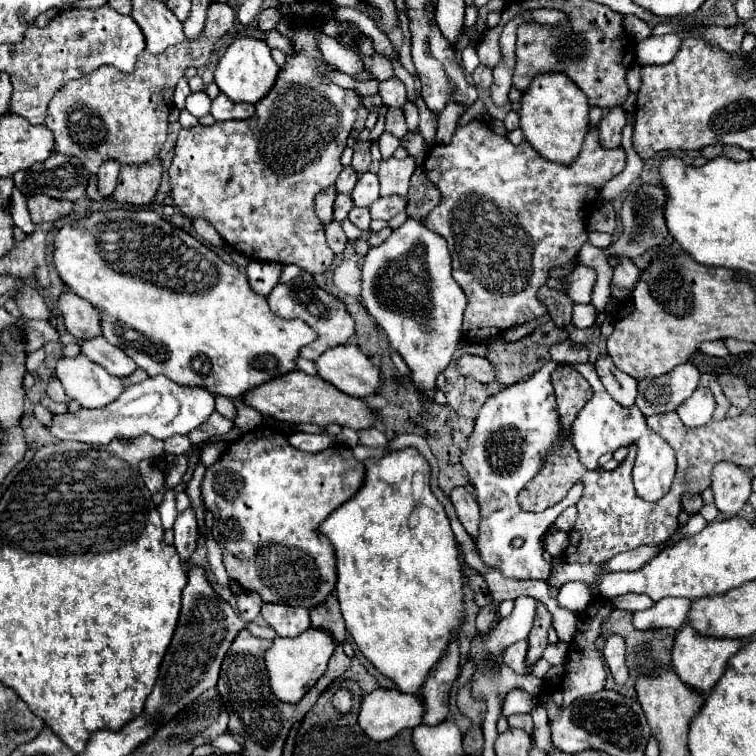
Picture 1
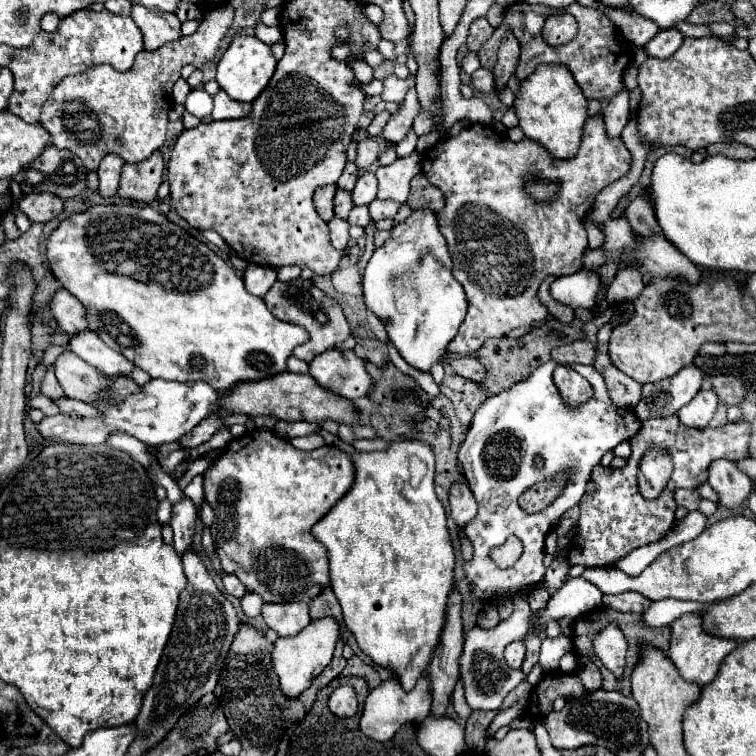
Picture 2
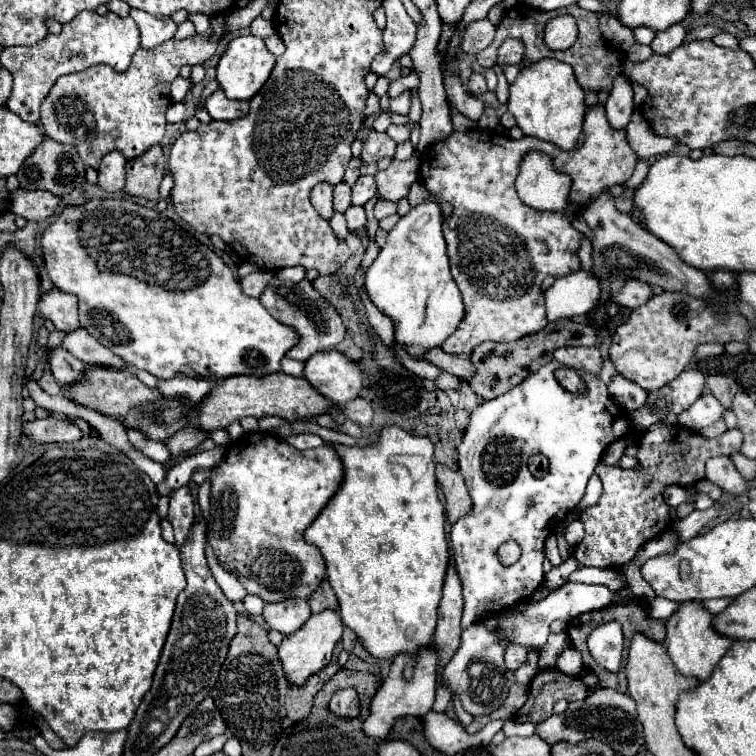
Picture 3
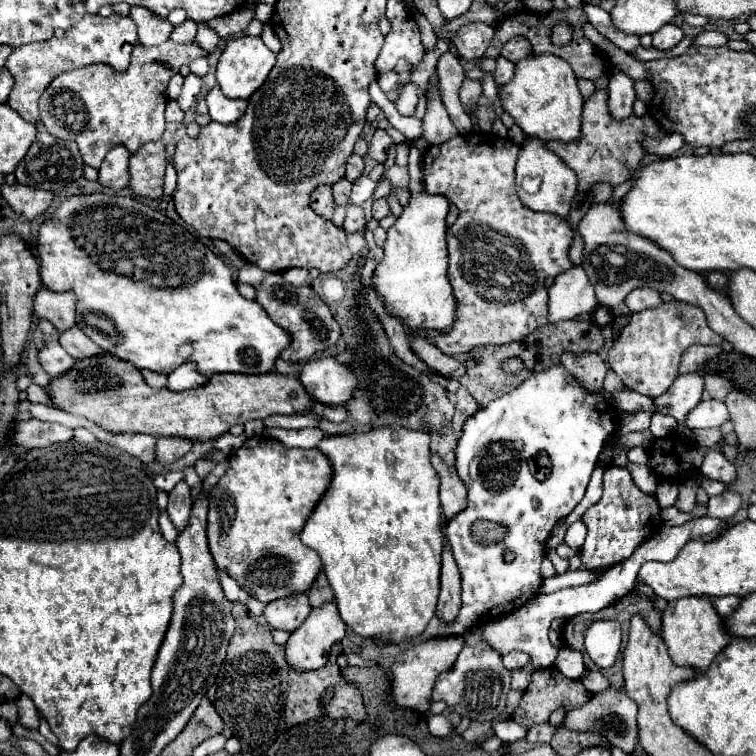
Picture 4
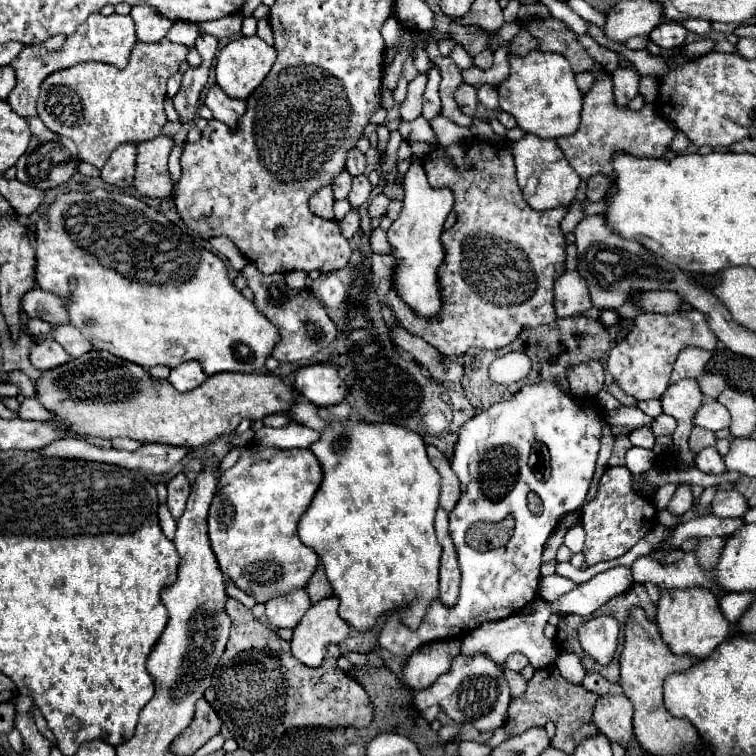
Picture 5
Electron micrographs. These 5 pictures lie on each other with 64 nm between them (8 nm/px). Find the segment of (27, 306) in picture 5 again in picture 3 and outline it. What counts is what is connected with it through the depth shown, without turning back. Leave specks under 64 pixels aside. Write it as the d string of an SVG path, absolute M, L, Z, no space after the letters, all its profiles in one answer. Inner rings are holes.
M52 288L40 296L38 310L44 318L52 320L56 330L72 332L80 328L78 300L74 294L66 294L66 292L60 292L58 288Z

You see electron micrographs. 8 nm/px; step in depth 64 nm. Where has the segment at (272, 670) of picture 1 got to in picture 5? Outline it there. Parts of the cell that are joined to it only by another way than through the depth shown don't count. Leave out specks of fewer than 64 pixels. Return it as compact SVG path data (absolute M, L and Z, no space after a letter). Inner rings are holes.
M338 596L314 602L294 628L290 640L292 654L306 666L320 666L330 644L340 644L348 638L350 624L338 614Z

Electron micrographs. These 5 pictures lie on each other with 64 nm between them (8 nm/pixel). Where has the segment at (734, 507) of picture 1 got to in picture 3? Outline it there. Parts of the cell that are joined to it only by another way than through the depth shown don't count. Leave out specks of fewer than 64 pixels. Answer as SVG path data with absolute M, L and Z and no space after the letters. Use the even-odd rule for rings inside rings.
M712 456L706 462L706 478L730 494L740 494L748 486L728 456Z

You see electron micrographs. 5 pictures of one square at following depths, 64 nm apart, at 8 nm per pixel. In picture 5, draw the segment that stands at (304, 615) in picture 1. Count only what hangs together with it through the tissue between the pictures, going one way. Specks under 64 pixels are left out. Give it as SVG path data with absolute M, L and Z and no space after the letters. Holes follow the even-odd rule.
M294 588L266 602L266 618L274 628L296 628L310 604L308 592L304 588Z

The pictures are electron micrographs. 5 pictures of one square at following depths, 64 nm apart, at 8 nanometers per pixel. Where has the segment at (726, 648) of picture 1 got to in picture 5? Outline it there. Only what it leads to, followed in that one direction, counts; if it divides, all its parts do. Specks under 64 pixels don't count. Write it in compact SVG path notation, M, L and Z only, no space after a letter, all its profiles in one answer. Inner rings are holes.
M676 588L676 590L658 590L658 612L656 624L664 642L674 654L690 654L694 658L706 658L722 640L730 634L730 622L722 616L718 598L708 588Z

